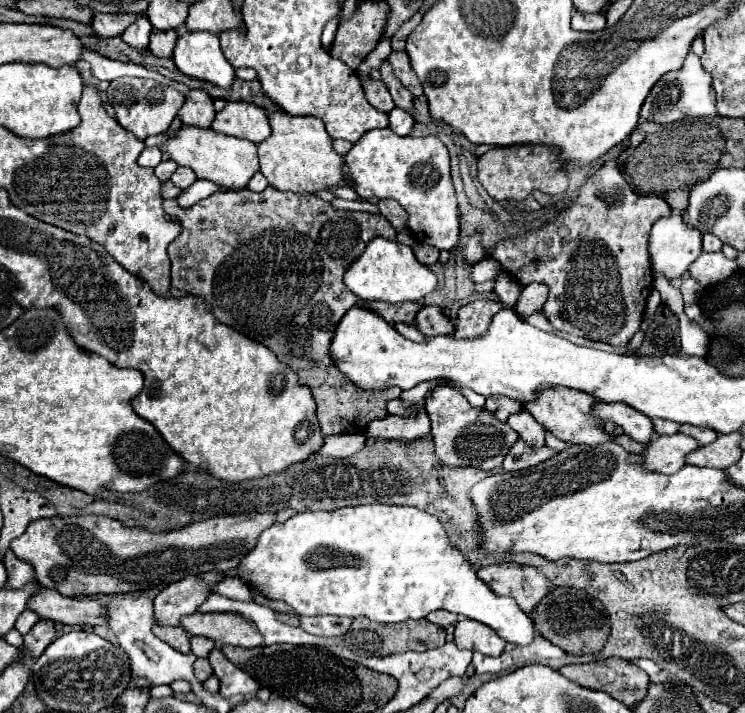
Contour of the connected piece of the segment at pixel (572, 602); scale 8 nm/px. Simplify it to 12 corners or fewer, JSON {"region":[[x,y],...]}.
{"region":[[554,588],[530,614],[568,654],[598,654],[610,620],[584,590]]}

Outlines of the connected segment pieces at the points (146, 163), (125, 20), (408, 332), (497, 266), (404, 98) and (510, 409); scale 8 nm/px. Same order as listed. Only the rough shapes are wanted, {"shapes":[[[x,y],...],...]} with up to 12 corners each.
{"shapes":[[[157,146],[146,147],[137,159],[143,167],[155,168],[162,161]],[[128,14],[92,16],[90,26],[100,36],[118,36],[136,18]],[[408,324],[394,328],[412,342],[426,342],[426,336]],[[484,258],[474,266],[472,280],[486,282],[502,274],[502,264]],[[388,60],[380,74],[396,106],[412,114],[412,94],[400,84]],[[488,396],[486,410],[506,422],[510,414],[522,410],[522,404],[506,396]]]}

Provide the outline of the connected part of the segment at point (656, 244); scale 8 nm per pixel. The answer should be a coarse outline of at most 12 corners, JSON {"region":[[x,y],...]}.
{"region":[[680,214],[652,226],[650,262],[670,282],[702,252]]}

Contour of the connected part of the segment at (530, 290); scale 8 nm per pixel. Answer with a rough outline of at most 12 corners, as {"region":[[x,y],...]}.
{"region":[[532,282],[516,302],[520,316],[540,312],[548,286]]}

